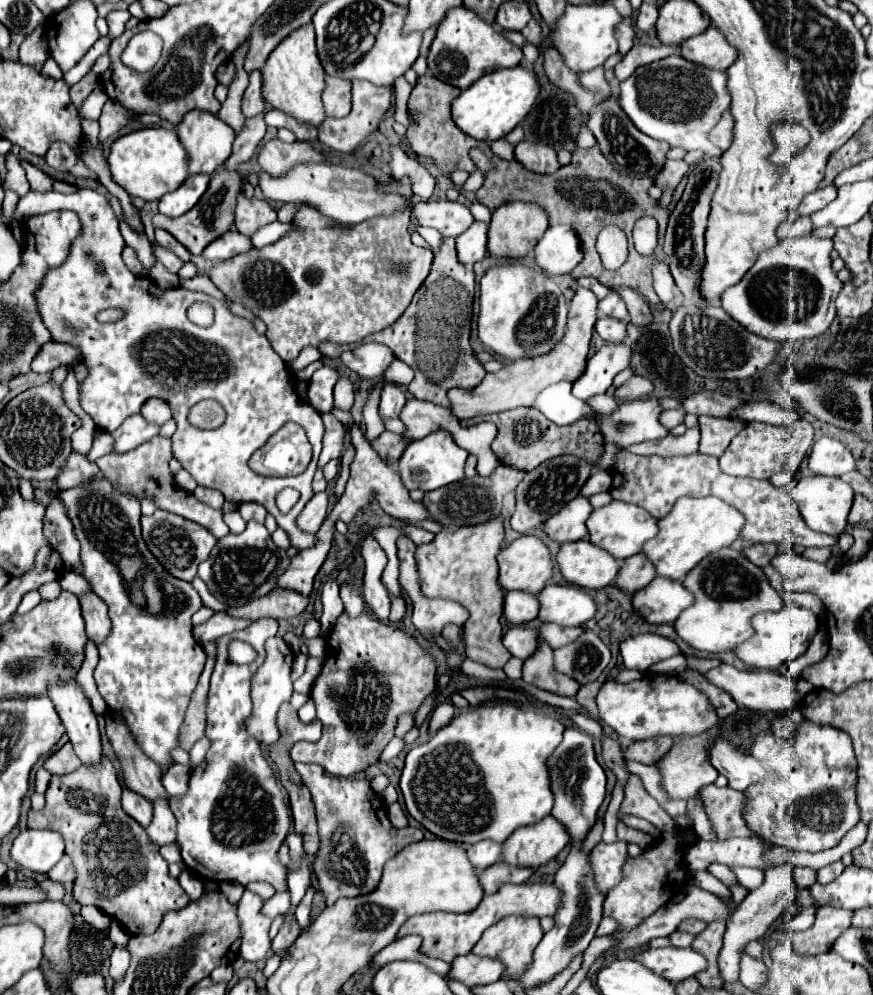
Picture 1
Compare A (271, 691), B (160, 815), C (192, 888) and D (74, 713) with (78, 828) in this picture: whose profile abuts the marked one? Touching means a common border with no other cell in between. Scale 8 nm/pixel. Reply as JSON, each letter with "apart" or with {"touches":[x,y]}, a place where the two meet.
{"A":"apart","B":{"touches":[150,839]},"C":{"touches":[183,889]},"D":{"touches":[93,766]}}

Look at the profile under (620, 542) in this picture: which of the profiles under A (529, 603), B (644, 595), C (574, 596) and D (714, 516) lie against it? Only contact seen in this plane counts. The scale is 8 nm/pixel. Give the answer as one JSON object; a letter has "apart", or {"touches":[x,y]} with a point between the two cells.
{"A":"apart","B":"apart","C":"apart","D":{"touches":[652,537]}}

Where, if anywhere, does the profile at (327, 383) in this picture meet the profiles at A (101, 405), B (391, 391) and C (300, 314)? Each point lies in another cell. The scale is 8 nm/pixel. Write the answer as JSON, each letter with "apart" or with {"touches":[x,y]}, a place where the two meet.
{"A":{"touches":[315,408]},"B":"apart","C":"apart"}

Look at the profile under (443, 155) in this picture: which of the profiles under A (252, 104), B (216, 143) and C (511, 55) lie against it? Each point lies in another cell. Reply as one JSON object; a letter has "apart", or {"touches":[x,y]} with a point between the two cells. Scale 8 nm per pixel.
{"A":"apart","B":"apart","C":{"touches":[444,81]}}

